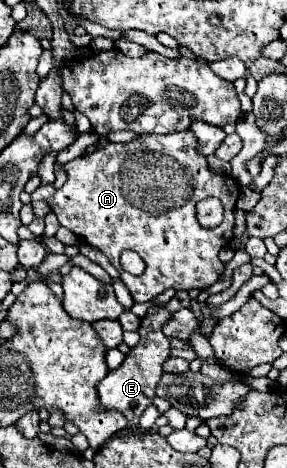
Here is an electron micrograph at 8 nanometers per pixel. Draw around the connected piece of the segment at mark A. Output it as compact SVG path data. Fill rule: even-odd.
M191 131L169 133L169 135L145 135L139 141L131 143L109 143L103 149L97 149L89 155L81 155L67 163L69 179L67 183L55 191L55 195L47 201L51 211L57 215L59 223L83 237L91 247L99 249L111 265L121 273L121 281L129 289L135 303L145 303L165 289L205 289L213 285L223 271L223 263L219 261L219 251L229 245L233 237L233 209L239 197L239 185L229 175L217 175L209 169L207 159L197 151L197 141ZM205 197L221 199L225 207L225 219L221 225L213 229L205 229L199 225L195 215L195 203ZM123 249L133 249L141 255L147 269L143 275L135 277L121 269L119 255Z

